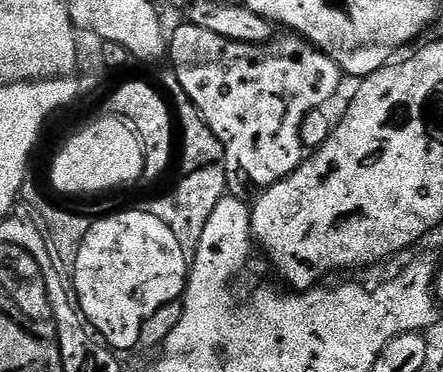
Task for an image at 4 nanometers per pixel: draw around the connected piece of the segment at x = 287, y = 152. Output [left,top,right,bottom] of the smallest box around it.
[167,24,343,192]

